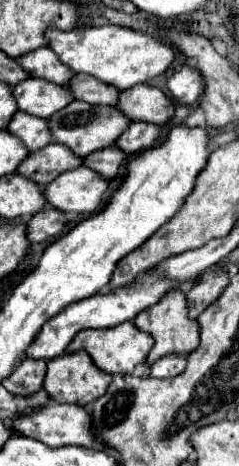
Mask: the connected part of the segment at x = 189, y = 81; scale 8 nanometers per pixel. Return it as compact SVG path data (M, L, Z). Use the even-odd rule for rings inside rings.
M183 65L181 71L171 75L171 79L167 81L167 89L175 103L195 105L203 93L203 79L199 77L199 73L195 69Z

